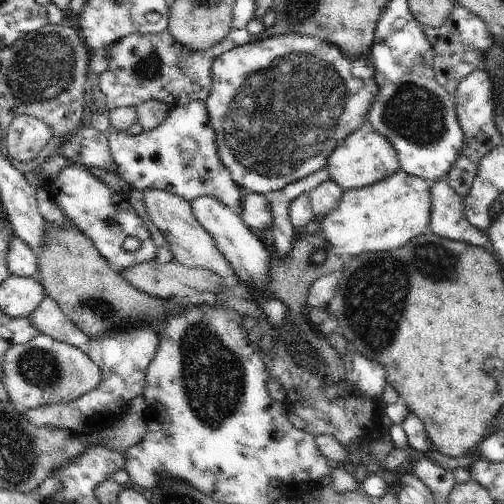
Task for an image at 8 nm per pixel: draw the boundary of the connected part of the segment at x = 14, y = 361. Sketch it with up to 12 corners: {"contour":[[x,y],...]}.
{"contour":[[44,333],[10,346],[3,393],[21,411],[98,386],[84,351]]}

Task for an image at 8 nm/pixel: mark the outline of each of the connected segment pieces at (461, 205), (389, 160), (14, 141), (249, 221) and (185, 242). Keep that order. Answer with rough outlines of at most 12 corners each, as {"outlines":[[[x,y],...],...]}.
{"outlines":[[[444,179],[431,184],[427,231],[484,247],[489,236],[466,218],[465,197]],[[364,125],[329,154],[330,179],[350,190],[398,172],[395,146]],[[18,115],[6,131],[7,153],[26,163],[52,137],[45,122]],[[244,190],[240,216],[252,230],[273,227],[266,195]],[[162,189],[138,193],[185,267],[236,276],[195,219],[190,201]]]}

